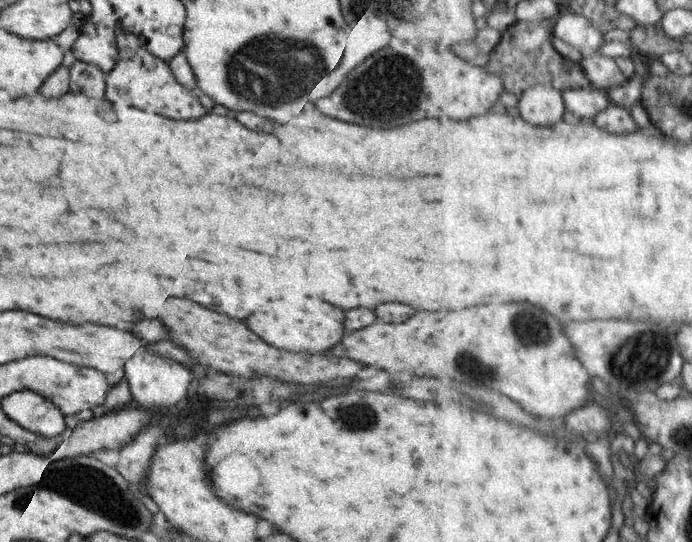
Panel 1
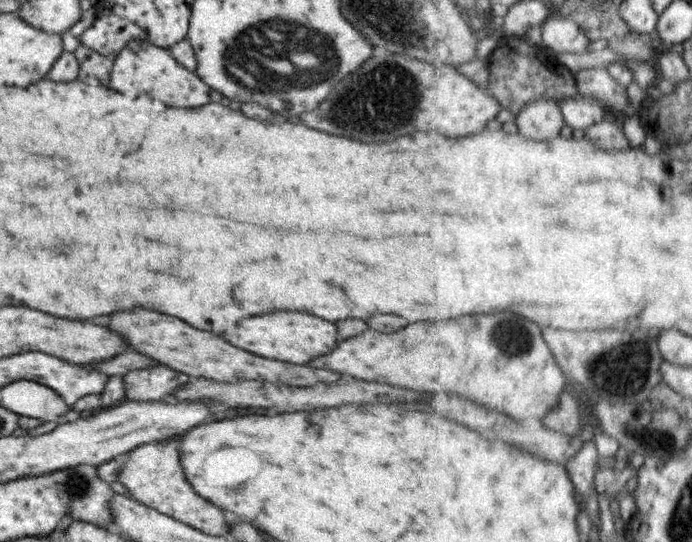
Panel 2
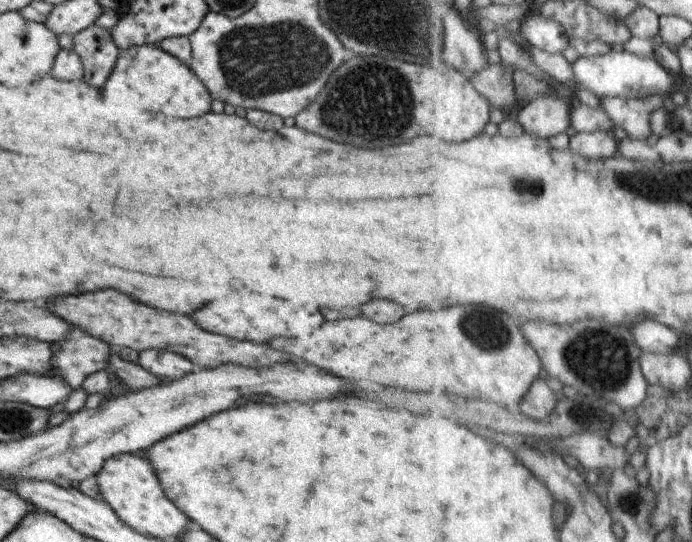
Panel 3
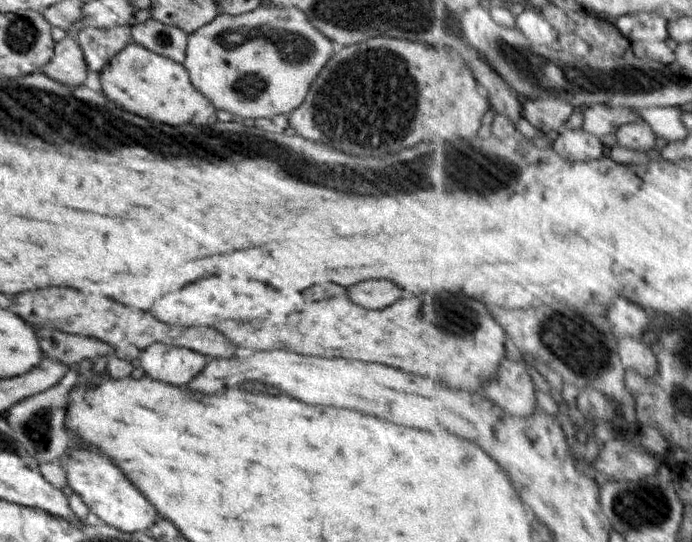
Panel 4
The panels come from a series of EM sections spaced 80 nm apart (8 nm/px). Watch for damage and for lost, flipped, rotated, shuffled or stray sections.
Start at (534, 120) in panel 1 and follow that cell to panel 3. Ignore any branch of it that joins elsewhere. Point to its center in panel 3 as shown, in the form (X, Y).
(548, 115)

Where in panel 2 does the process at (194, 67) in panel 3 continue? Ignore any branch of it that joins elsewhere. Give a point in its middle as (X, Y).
(274, 40)

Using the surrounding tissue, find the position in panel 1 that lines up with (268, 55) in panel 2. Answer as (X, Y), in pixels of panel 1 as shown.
(263, 67)

